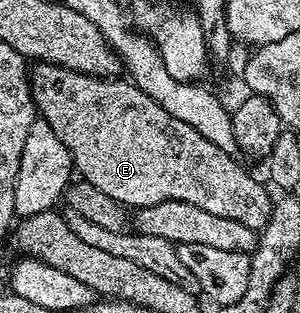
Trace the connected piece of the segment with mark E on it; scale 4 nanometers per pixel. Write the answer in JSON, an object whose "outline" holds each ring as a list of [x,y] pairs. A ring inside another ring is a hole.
{"outline":[[[36,62],[30,68],[29,82],[31,84],[31,102],[35,106],[38,118],[46,123],[48,129],[59,138],[59,144],[67,150],[71,158],[71,166],[77,172],[78,178],[82,182],[93,185],[101,193],[108,195],[114,203],[120,204],[127,209],[129,207],[131,207],[130,209],[138,209],[140,207],[148,207],[149,205],[157,205],[161,201],[187,201],[189,205],[195,205],[197,209],[205,209],[205,213],[214,213],[217,217],[241,219],[244,223],[254,225],[259,229],[266,225],[267,216],[271,214],[273,199],[272,196],[269,197],[263,192],[262,185],[249,172],[245,171],[237,160],[231,159],[235,157],[232,157],[217,145],[205,141],[205,137],[201,137],[201,133],[197,133],[197,129],[185,125],[185,121],[177,121],[177,117],[165,113],[165,109],[161,109],[161,105],[157,105],[157,101],[153,101],[153,97],[141,93],[141,89],[137,89],[134,83],[124,81],[119,77],[82,75],[76,71],[67,71],[64,67],[58,67],[52,63],[40,62]]]}

